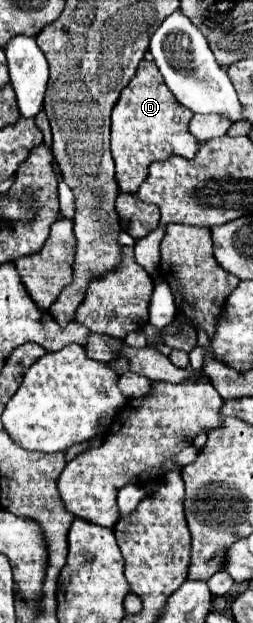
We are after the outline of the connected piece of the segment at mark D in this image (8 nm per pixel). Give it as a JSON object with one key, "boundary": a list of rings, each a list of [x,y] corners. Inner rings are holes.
{"boundary":[[[142,59],[136,75],[122,89],[112,111],[112,157],[116,163],[116,181],[122,193],[134,193],[138,189],[148,175],[148,165],[152,161],[162,161],[170,155],[182,155],[186,159],[194,157],[200,143],[188,131],[192,115],[190,109],[184,109],[184,105],[168,93],[156,65]]]}

